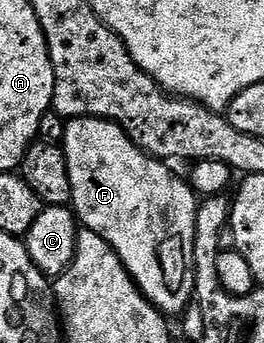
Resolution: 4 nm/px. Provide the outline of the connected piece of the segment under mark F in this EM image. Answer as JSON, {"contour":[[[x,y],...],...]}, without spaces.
{"contour":[[[72,118],[67,121],[66,135],[61,143],[66,159],[68,160],[68,176],[72,180],[72,209],[81,225],[85,229],[96,232],[108,240],[108,244],[120,256],[126,271],[134,278],[134,282],[142,290],[142,295],[149,302],[161,310],[167,316],[181,315],[186,307],[190,305],[195,297],[194,293],[194,237],[196,236],[196,212],[198,211],[199,195],[195,194],[190,187],[189,181],[185,177],[177,178],[169,170],[167,163],[161,158],[153,158],[151,154],[146,153],[142,147],[135,144],[131,138],[122,131],[122,127],[110,122],[106,118]]]}

